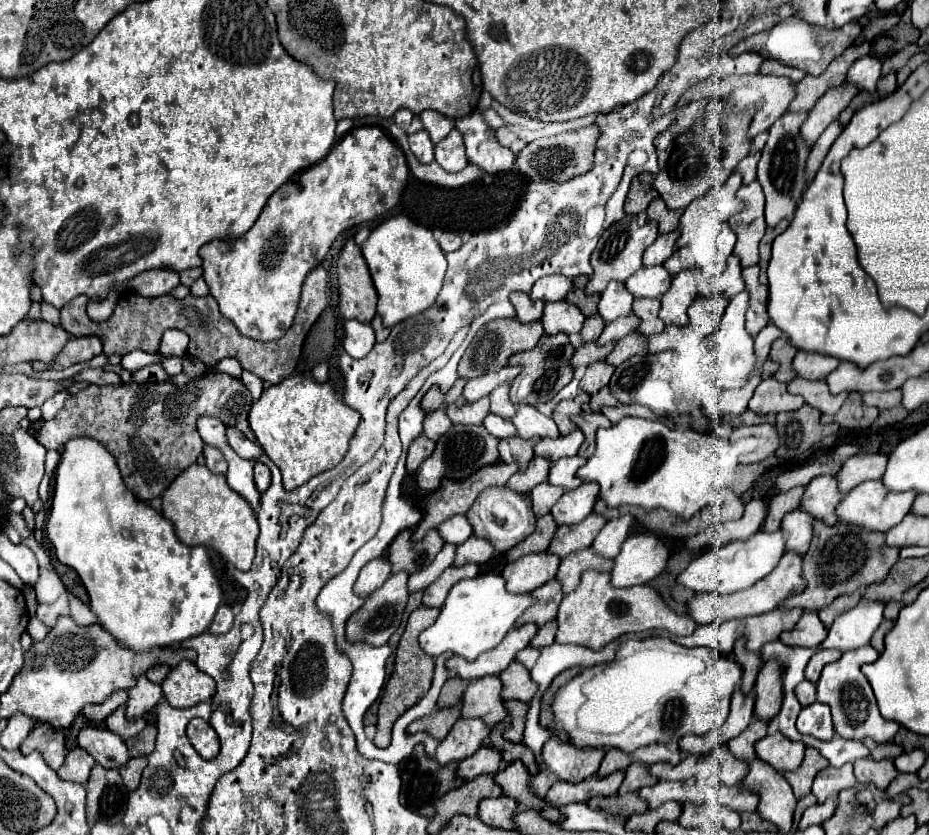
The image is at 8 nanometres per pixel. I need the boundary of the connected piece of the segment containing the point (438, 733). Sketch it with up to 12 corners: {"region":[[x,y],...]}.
{"region":[[462,705],[416,719],[408,733],[428,731],[442,741],[462,715]]}

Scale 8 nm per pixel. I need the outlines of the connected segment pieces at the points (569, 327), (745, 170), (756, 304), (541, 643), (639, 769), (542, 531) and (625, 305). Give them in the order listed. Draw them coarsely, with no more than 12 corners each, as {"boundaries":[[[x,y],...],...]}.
{"boundaries":[[[568,301],[546,303],[542,323],[548,335],[578,333],[582,311]],[[768,131],[752,139],[752,151],[738,163],[744,183],[756,179],[756,163]],[[758,265],[742,269],[750,307],[746,329],[752,337],[770,321],[768,287]],[[548,621],[538,629],[532,647],[546,647],[554,643],[558,629],[556,621]],[[640,763],[626,769],[618,795],[638,791],[656,783],[648,765]],[[552,515],[540,517],[536,531],[506,553],[516,561],[546,551],[558,525]],[[612,281],[602,293],[598,313],[606,323],[630,315],[634,297]]]}

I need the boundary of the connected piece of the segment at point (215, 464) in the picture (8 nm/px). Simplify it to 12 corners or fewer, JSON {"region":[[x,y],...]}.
{"region":[[204,447],[206,467],[212,473],[226,473],[228,463],[220,449]]}

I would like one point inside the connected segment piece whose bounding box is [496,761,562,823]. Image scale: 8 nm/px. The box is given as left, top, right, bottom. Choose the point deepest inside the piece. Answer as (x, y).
(515, 781)

